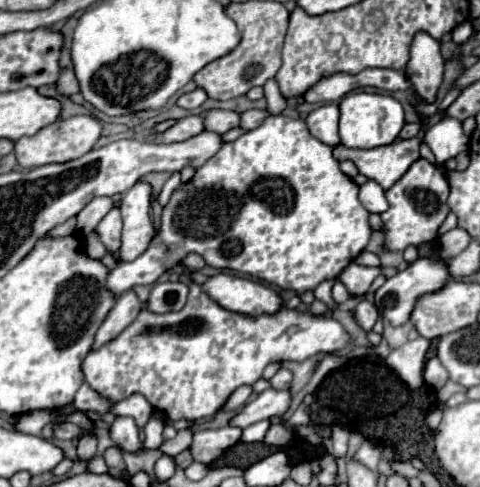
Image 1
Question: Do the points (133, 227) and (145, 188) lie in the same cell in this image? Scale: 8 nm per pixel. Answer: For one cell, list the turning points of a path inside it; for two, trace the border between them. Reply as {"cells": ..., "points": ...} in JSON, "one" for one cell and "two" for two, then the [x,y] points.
{"cells":"one","points":[[135,208]]}

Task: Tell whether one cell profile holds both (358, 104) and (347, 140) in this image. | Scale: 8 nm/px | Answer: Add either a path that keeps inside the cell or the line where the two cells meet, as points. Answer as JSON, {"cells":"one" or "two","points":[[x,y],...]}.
{"cells":"one","points":[[355,128]]}

